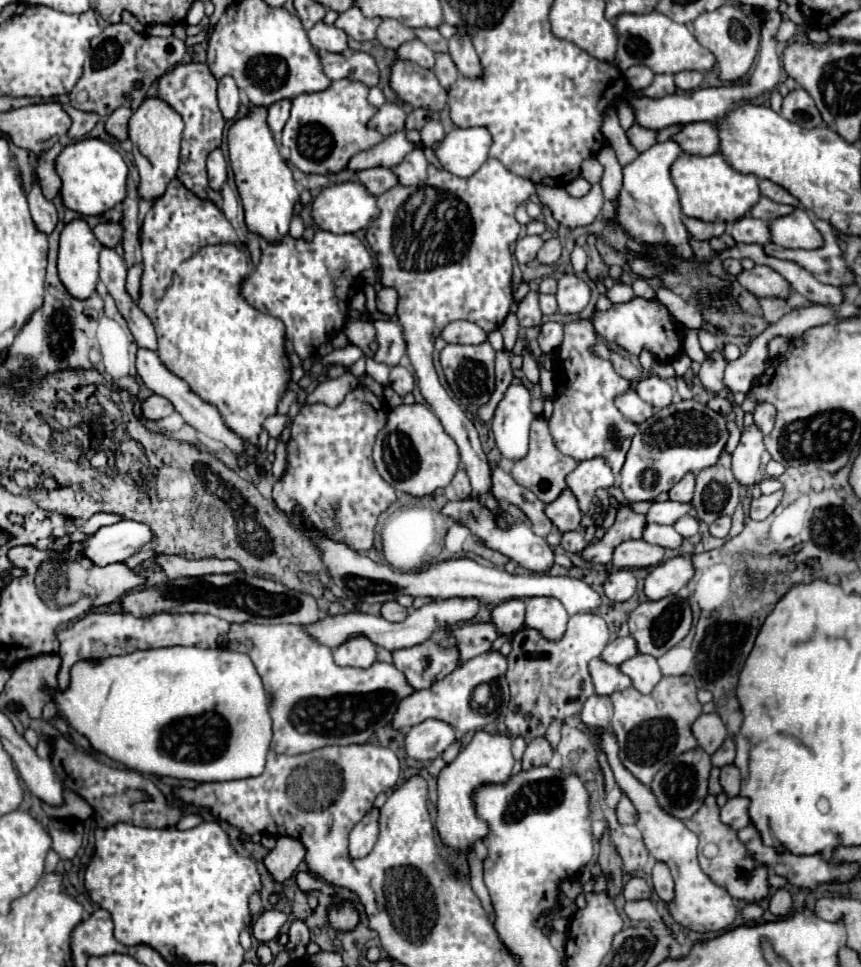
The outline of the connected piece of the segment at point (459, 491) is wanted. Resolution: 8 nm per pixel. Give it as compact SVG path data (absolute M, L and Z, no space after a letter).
M458 469L458 473L452 479L452 485L456 489L456 499L470 499L472 497L472 487L468 481L468 475L464 473L464 469Z

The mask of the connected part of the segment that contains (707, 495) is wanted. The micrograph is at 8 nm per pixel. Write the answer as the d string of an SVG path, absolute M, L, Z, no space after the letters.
M724 449L716 465L706 467L696 477L692 507L702 523L712 523L722 515L732 515L740 503L740 485L730 469L730 453Z

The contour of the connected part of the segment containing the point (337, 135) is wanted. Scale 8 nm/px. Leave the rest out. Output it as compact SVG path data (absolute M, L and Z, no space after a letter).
M340 79L326 91L304 93L292 99L290 119L284 127L282 145L290 149L290 163L302 173L328 175L348 167L348 161L360 153L378 145L384 137L378 129L368 127L376 115L376 107L368 103L368 87L360 81Z

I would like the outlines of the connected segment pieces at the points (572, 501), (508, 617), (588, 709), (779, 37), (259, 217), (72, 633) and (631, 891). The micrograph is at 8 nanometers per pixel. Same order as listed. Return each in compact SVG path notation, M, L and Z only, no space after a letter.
M564 489L564 493L560 493L560 497L552 503L546 505L546 513L550 517L550 521L562 531L574 531L580 525L582 513L578 509L578 501L574 497L574 493L570 489Z
M510 599L494 607L492 611L492 623L500 629L502 635L508 635L524 625L524 599Z
M596 693L592 697L588 697L586 703L584 703L584 709L582 709L580 717L592 729L604 729L604 727L608 727L610 719L612 719L610 697L596 695Z
M782 21L778 31L776 31L776 41L788 43L794 37L794 31L796 31L796 25L792 21Z
M252 107L246 117L234 121L228 129L228 151L248 229L262 235L266 241L280 241L280 237L288 233L294 205L298 201L298 189L288 163L278 153L278 145L274 143L266 115L266 107Z
M88 613L84 619L62 629L58 633L62 659L58 671L58 689L64 691L70 685L70 669L76 661L100 661L112 655L128 655L138 649L156 649L156 647L202 647L216 649L224 647L230 623L208 613L152 613L148 617L136 617L132 613Z
M632 877L624 885L624 897L626 899L648 899L650 897L650 887L642 877Z

